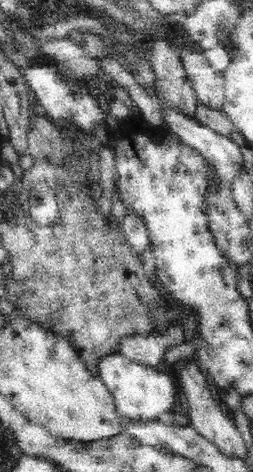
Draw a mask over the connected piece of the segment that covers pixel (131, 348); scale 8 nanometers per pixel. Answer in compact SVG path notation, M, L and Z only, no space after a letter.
M175 324L168 328L162 336L150 333L123 338L123 341L120 342L120 354L132 362L156 367L163 362L166 348L176 345L182 340L184 340L184 328Z

